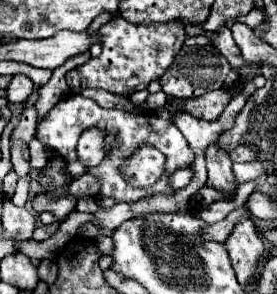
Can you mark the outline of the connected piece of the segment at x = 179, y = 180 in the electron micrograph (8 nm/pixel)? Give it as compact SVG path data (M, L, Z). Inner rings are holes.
M192 168L179 169L170 177L171 188L177 190L186 187L192 180L194 171Z

